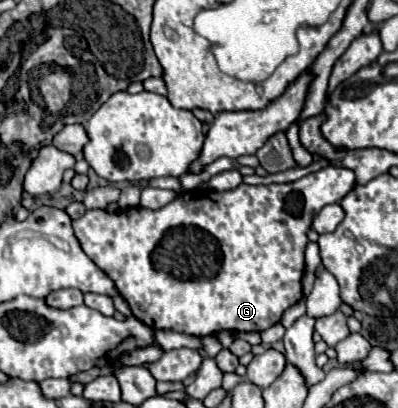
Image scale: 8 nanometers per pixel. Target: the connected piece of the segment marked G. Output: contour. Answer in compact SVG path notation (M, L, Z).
M327 166L289 184L241 184L229 192L189 190L159 210L129 208L119 214L87 210L73 222L73 230L83 252L115 282L133 316L149 328L195 336L219 330L263 332L277 324L283 312L303 298L303 254L309 242L307 230L311 226L311 216L327 204L339 202L355 186L355 172Z

